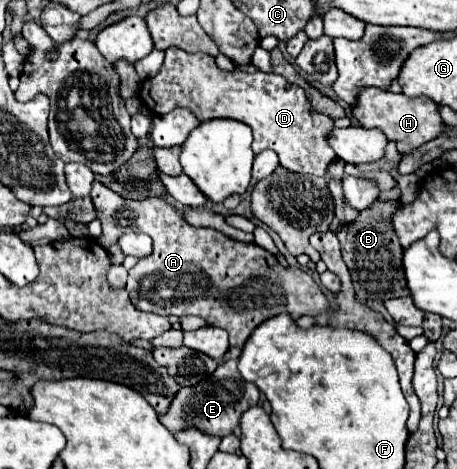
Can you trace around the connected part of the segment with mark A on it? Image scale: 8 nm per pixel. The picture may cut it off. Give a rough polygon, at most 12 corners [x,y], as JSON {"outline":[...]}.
{"outline":[[161,197],[91,199],[109,249],[153,239],[129,269],[137,309],[197,315],[243,347],[279,313],[329,301],[255,243],[193,227]]}

